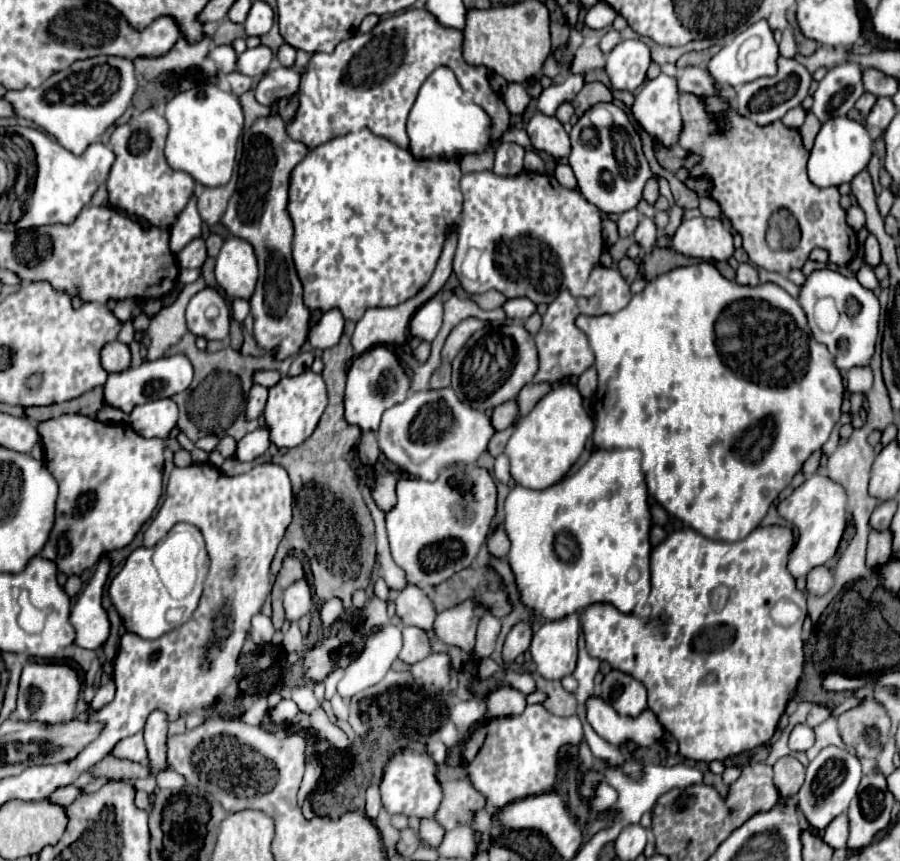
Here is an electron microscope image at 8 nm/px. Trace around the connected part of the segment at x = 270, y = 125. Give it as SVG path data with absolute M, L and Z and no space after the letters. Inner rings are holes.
M277 115L259 117L245 133L245 153L239 163L237 191L229 199L229 209L221 223L231 235L247 239L259 261L259 281L251 297L251 315L255 319L255 339L265 349L275 349L279 359L299 351L309 333L309 309L303 305L301 281L291 259L293 225L285 211L287 181L293 167L307 155L307 147L287 135L285 123Z

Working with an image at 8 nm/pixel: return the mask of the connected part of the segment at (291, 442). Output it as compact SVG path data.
M305 369L299 375L283 375L277 385L269 389L269 399L263 411L265 427L271 435L271 443L277 447L293 449L305 439L309 439L319 425L319 419L323 417L323 411L329 403L327 397L327 385L319 373L313 373L311 369Z

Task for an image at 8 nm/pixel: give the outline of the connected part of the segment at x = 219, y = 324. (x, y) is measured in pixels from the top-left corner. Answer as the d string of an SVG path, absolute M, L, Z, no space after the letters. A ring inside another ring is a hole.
M205 287L203 291L199 291L187 307L187 327L193 335L203 335L205 339L227 339L229 337L229 305L227 299L213 287Z

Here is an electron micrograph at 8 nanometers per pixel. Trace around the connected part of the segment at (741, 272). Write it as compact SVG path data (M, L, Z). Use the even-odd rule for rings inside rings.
M741 263L737 269L737 279L739 285L749 285L749 287L757 287L759 285L759 275L757 269L751 263Z

